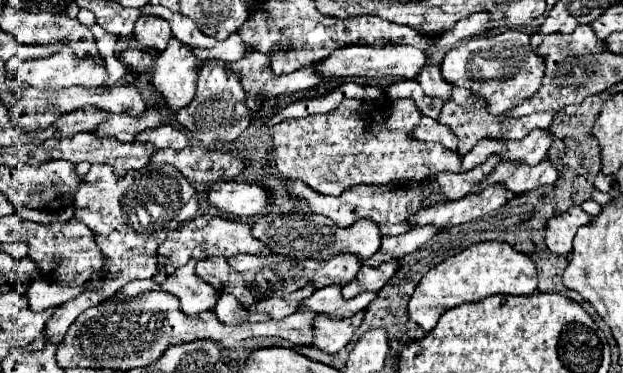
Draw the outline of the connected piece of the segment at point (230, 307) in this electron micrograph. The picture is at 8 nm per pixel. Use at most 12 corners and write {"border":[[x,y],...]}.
{"border":[[221,294],[215,314],[225,324],[263,322],[265,314],[249,312],[231,296]]}

